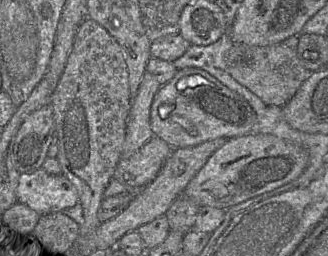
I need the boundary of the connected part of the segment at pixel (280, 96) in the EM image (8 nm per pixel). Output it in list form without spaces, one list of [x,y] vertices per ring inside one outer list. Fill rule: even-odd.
[[[233,43],[226,53],[226,65],[231,76],[257,95],[263,102],[283,107],[306,80],[309,72],[301,65],[296,49],[283,43],[250,46]]]

